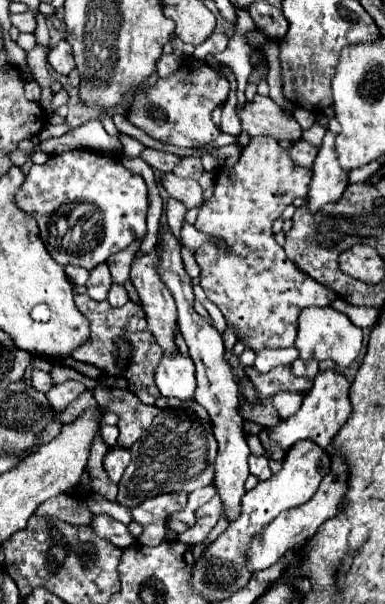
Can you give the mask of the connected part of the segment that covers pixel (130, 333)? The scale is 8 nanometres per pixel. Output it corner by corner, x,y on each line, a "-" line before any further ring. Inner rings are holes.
74,293
74,303
84,313
84,317
90,321
90,339
86,341
86,345
76,347
72,351
72,357
76,361
96,365
106,375
120,375
120,369
114,367
116,365
116,359
114,359
116,357
116,339
118,337
128,339
132,343
132,347
134,347
134,357
130,361
130,365
124,369
124,377
128,377
128,381
130,381
128,389
142,403
146,403
146,405
154,403
160,397
160,393
156,391
156,383
154,383
152,375
154,375
156,363
162,357
162,347
156,343
152,331
148,329
146,319
144,319
144,311
132,301
126,303
124,307
110,307
108,301
94,301
88,295
78,295
78,293

